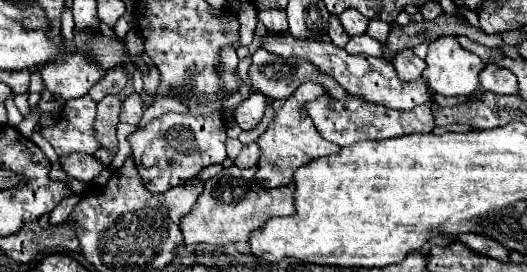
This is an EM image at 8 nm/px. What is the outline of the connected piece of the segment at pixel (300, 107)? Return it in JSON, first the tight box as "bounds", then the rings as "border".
{"bounds":[258,82,330,188],"border":[[[304,82],[288,100],[284,100],[280,104],[280,108],[276,110],[274,120],[270,122],[268,130],[258,138],[258,146],[262,150],[260,154],[260,164],[258,164],[258,178],[264,178],[268,182],[268,186],[272,188],[280,188],[280,186],[288,186],[294,182],[294,172],[308,164],[310,160],[322,158],[322,156],[330,156],[324,150],[324,138],[322,134],[316,130],[312,118],[306,112],[306,104],[312,100],[322,98],[324,94],[328,94],[328,90],[322,84],[316,82]]]}

